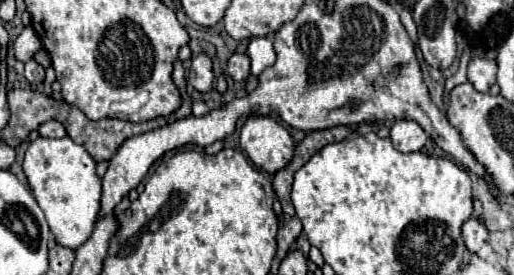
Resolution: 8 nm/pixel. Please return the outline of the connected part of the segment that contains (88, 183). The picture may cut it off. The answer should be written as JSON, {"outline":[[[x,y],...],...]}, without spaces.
{"outline":[[[39,136],[37,140],[33,140],[29,144],[29,148],[25,152],[23,172],[29,180],[29,186],[31,186],[31,192],[37,200],[37,204],[45,212],[45,218],[49,222],[49,228],[51,228],[55,240],[61,246],[77,250],[91,236],[95,222],[97,222],[97,212],[99,212],[99,202],[101,202],[101,180],[95,174],[95,160],[87,154],[87,150],[83,146],[75,144],[69,136],[59,138],[59,140]]]}

